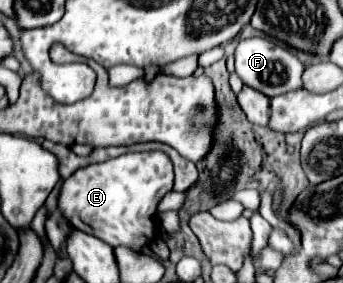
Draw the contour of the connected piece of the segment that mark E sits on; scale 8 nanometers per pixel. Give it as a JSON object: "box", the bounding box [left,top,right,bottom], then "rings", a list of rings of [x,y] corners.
{"box":[57,152,173,250],"rings":[[[131,152],[73,172],[59,190],[57,206],[73,226],[105,240],[109,246],[141,250],[155,240],[157,206],[173,190],[173,178],[173,164],[165,152]]]}

